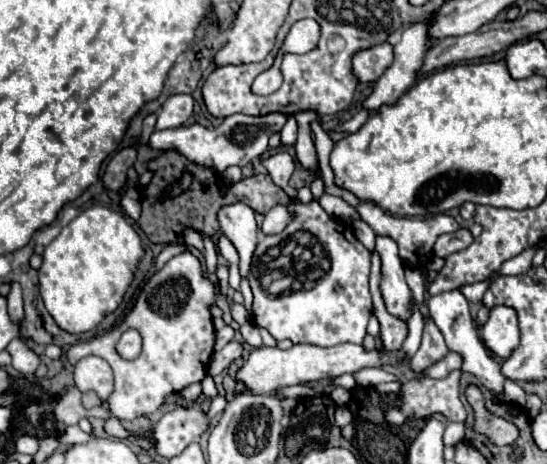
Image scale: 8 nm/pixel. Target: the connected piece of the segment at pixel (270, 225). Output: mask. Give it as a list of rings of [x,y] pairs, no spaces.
[[[274,205],[266,215],[264,215],[264,223],[262,223],[262,233],[264,235],[274,235],[274,233],[280,233],[288,221],[290,221],[290,213],[286,211],[284,205]]]

